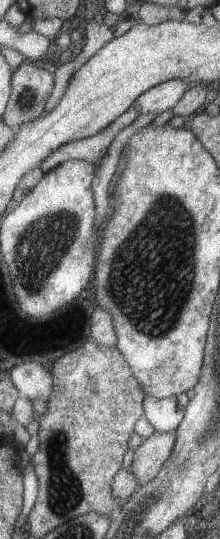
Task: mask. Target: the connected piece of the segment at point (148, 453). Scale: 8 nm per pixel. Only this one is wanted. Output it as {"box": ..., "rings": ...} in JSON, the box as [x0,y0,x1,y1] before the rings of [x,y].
{"box":[132,432,178,483],"rings":[[[157,432],[144,439],[136,449],[132,463],[132,471],[138,476],[140,483],[151,482],[169,460],[178,439],[178,432]]]}

